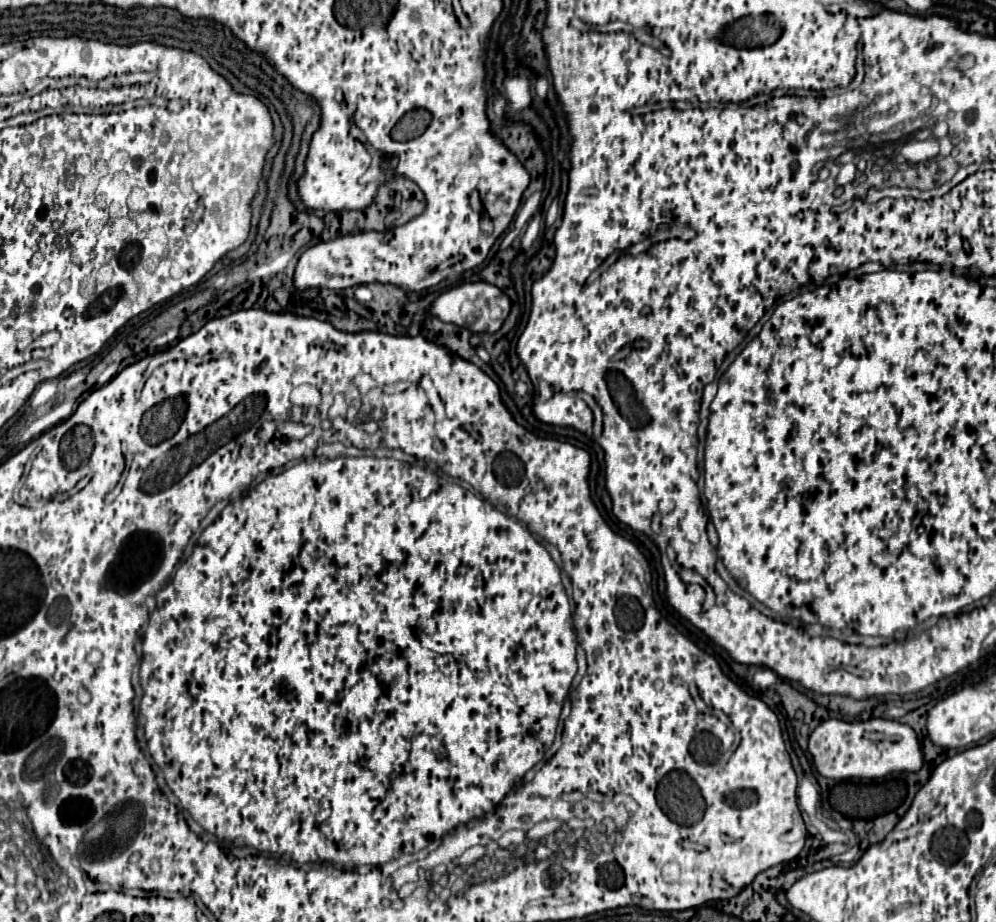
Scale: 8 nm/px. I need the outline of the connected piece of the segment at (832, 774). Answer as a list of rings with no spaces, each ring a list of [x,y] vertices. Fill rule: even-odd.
[[[828,719],[812,731],[808,751],[816,771],[828,779],[876,779],[888,773],[918,773],[924,765],[924,753],[914,729],[890,719],[870,719],[868,723]]]

